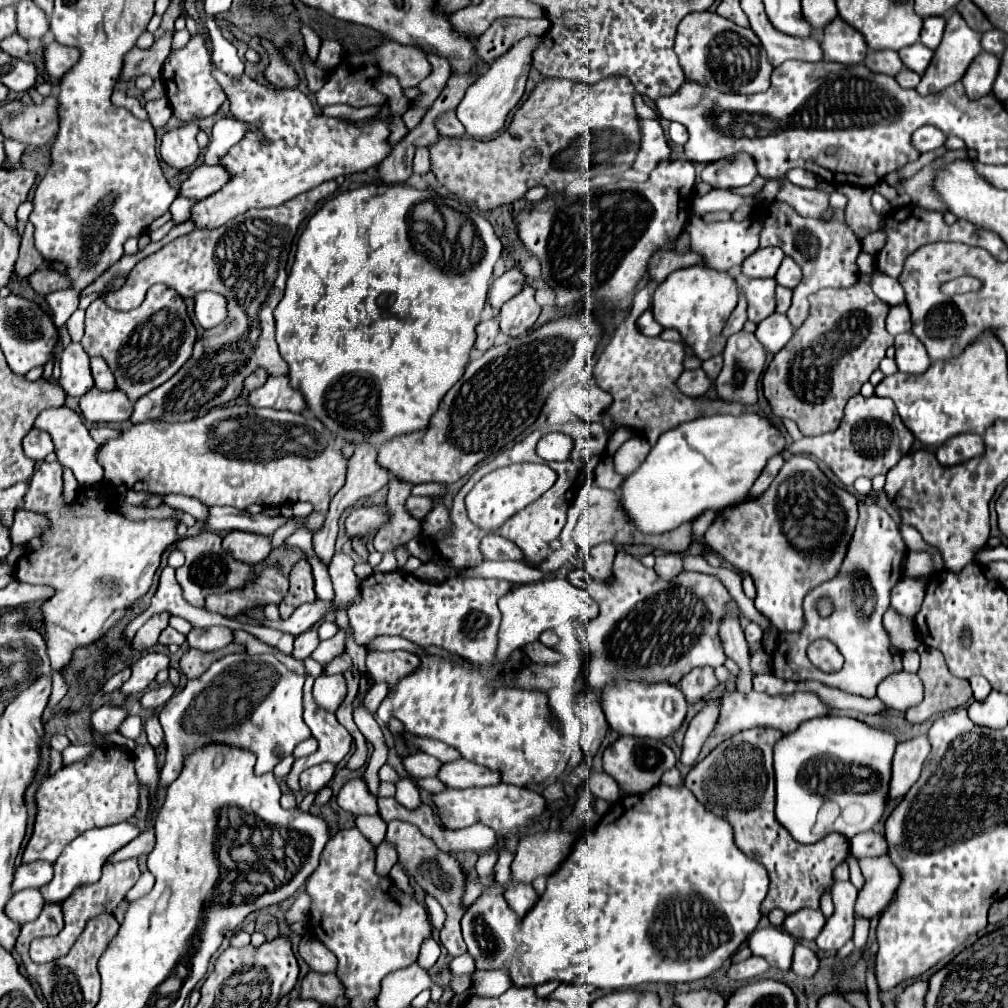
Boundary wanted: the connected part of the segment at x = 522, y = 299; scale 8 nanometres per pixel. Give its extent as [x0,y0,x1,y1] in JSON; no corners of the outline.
[499,284,541,338]

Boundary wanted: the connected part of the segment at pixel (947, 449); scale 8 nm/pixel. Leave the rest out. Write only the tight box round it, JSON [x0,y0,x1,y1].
[935,436,985,466]

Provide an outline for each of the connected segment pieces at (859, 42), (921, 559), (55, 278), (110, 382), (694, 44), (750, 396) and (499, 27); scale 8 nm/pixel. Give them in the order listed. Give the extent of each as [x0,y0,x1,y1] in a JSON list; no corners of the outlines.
[[821,16,867,64],[903,552,931,578],[27,266,69,296],[91,358,117,392],[675,14,771,94],[715,330,767,406],[475,18,549,62]]

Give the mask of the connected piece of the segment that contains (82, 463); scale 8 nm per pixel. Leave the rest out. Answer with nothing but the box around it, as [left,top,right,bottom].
[35,406,103,488]

